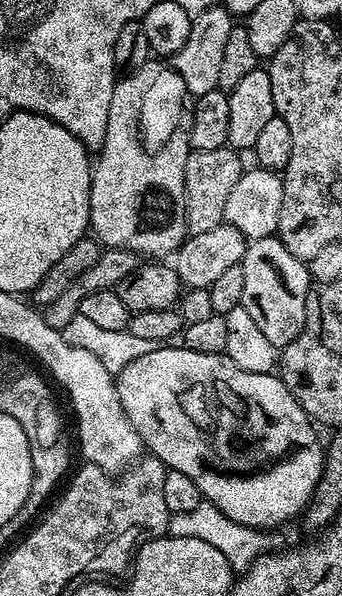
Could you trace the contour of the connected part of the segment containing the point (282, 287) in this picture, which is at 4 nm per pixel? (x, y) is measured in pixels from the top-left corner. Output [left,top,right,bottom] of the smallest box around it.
[240,236,311,348]

